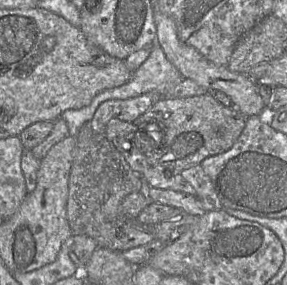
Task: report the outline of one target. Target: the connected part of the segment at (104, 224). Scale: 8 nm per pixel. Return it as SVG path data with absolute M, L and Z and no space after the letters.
M87 122L74 137L76 147L69 174L67 219L72 235L92 237L98 246L123 252L145 245L156 238L157 226L141 223L121 213L121 203L133 192L142 192L146 184L104 134L92 131Z

